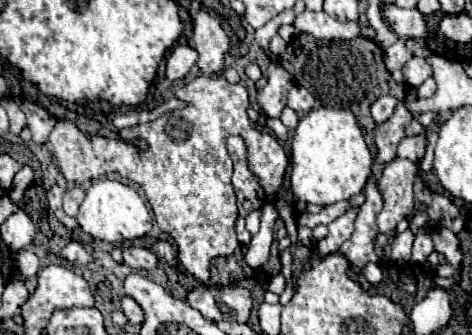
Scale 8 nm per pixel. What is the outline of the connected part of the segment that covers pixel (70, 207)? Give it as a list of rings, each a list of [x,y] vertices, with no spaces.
[[[79,185],[67,189],[65,195],[63,195],[63,211],[65,211],[69,217],[75,217],[75,215],[77,215],[77,209],[79,209],[79,205],[81,205],[81,201],[83,201],[83,197],[85,197],[85,191],[83,191]]]

